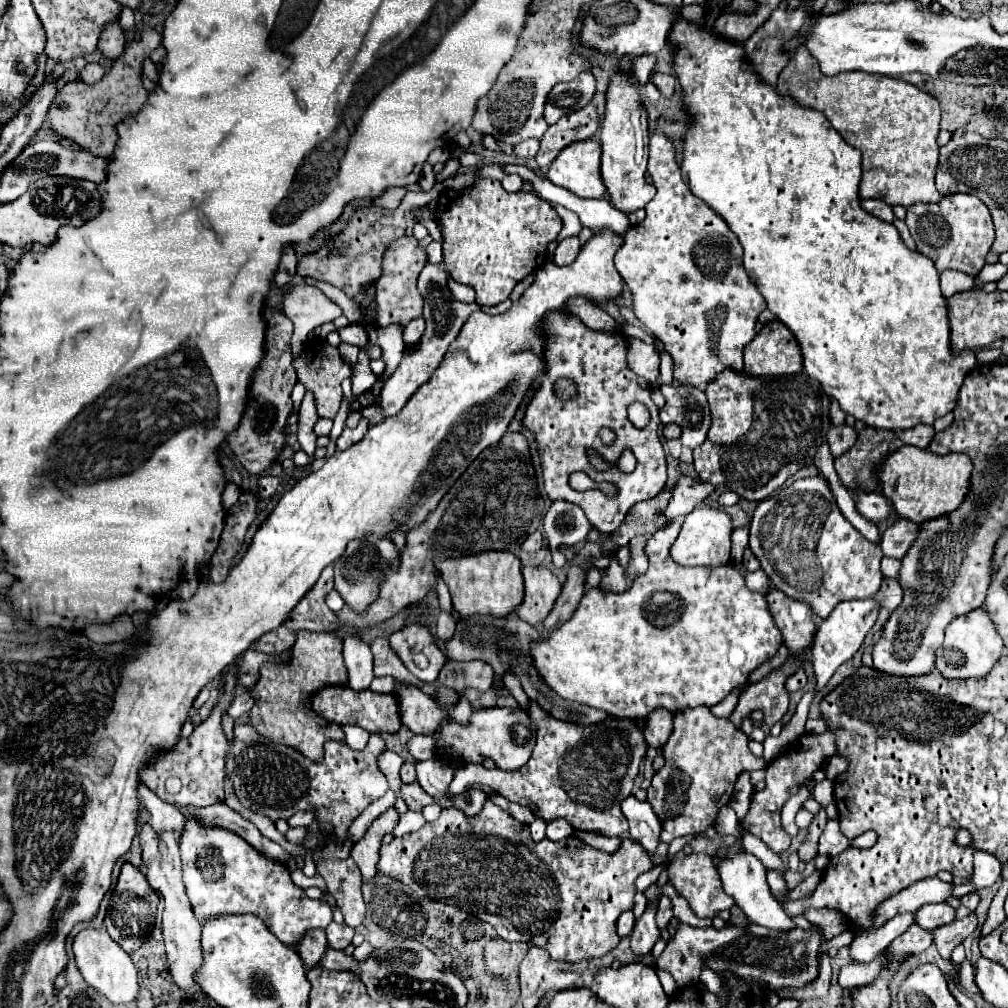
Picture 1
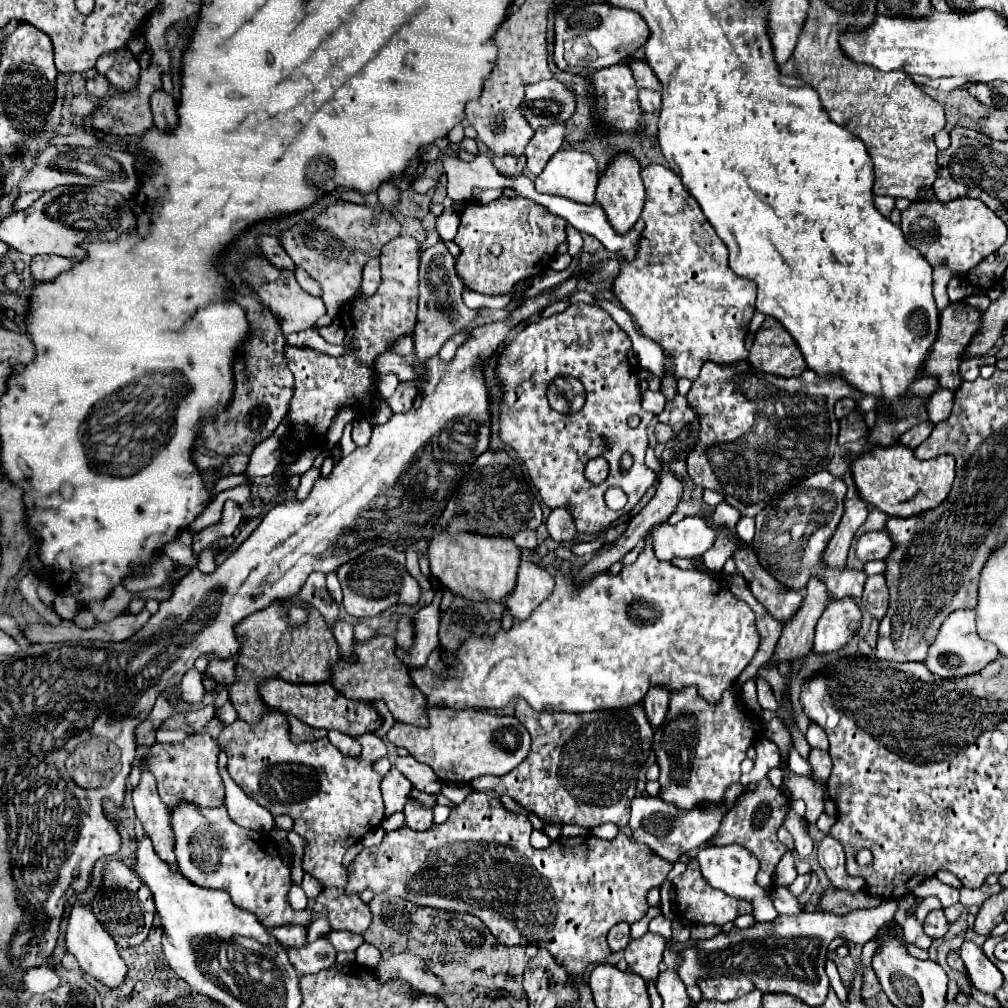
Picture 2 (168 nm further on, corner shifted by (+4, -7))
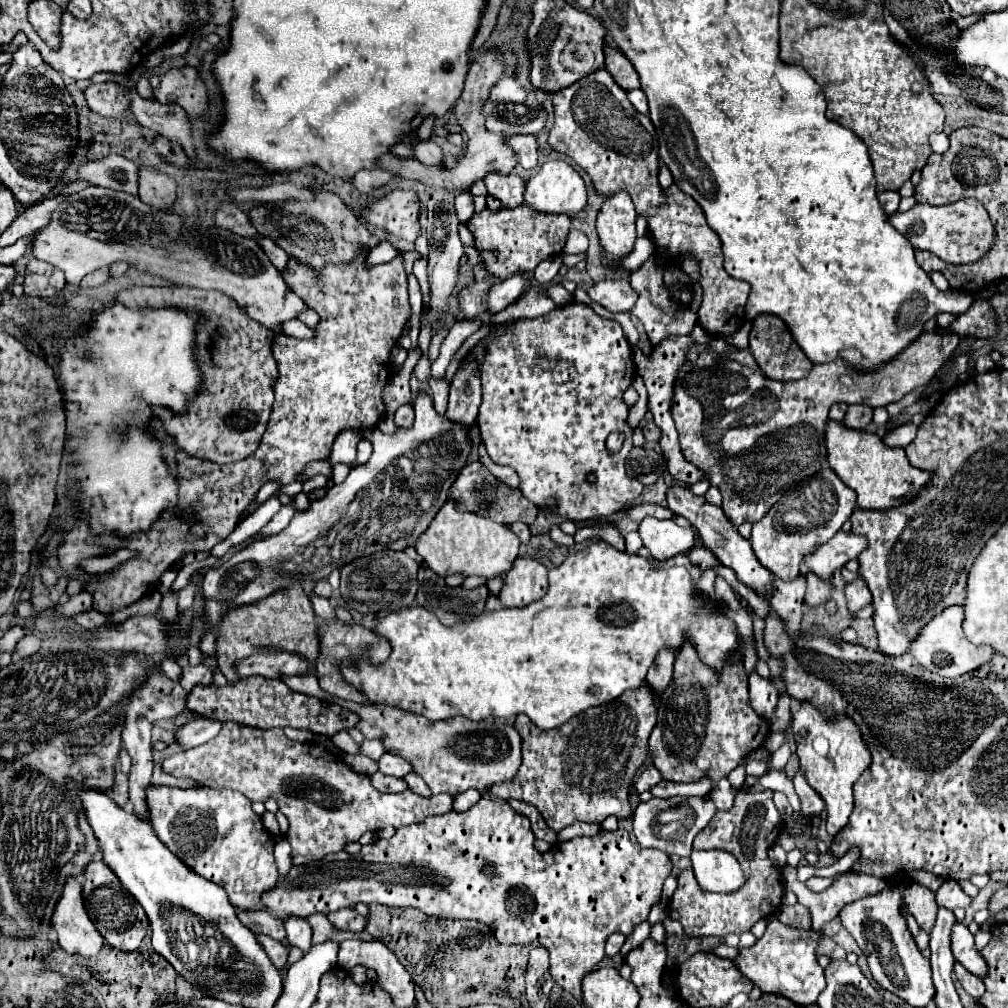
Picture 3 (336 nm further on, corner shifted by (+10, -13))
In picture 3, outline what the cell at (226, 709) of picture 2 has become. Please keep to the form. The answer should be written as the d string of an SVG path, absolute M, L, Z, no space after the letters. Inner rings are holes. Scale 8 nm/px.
M196 718L184 726L178 728L176 732L176 738L178 742L182 744L182 748L194 748L194 746L200 746L208 740L212 740L222 728L222 722L218 720L210 720L210 718Z

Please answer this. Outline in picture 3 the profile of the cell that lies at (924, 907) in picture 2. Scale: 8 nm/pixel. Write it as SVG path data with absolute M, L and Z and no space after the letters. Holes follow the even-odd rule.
M944 880L944 884L936 892L936 902L940 908L956 908L962 906L966 908L970 904L970 896L966 896L954 880Z

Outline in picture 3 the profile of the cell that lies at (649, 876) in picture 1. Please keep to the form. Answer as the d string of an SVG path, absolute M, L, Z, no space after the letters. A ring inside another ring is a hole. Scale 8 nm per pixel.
M658 902L652 906L650 910L650 916L648 916L648 922L650 924L656 924L656 922L664 922L668 918L668 908L664 902Z

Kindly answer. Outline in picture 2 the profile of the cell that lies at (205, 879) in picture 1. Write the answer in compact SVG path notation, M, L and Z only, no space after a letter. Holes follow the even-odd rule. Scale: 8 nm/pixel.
M188 800L170 808L170 824L176 840L176 862L188 880L204 888L226 890L234 904L252 912L266 928L284 924L306 926L310 922L312 910L296 912L286 900L292 886L290 866L282 860L278 844L266 832L238 826L228 816L224 804L220 808L196 808L196 804L188 804Z

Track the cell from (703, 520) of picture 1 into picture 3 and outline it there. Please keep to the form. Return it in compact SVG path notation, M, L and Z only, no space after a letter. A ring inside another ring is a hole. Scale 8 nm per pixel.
M644 518L638 528L644 546L652 552L656 560L666 560L676 554L686 554L696 546L694 530L690 526L682 528L674 520Z

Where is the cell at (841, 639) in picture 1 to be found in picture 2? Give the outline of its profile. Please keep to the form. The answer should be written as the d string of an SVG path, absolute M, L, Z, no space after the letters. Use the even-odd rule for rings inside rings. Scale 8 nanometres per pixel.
M852 598L830 600L816 626L814 652L834 652L860 630L860 612Z

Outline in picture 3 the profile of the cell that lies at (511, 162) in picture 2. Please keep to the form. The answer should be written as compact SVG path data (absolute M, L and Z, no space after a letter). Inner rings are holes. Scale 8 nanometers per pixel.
M490 172L484 176L484 184L488 194L498 198L506 208L516 208L524 202L524 180L516 174Z

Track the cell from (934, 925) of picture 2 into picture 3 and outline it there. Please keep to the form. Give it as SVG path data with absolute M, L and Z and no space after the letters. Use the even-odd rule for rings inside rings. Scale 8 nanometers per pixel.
M912 882L912 884L904 886L902 896L904 896L906 910L910 910L910 914L916 918L918 926L930 934L930 930L934 928L934 922L936 922L936 912L938 912L934 892Z

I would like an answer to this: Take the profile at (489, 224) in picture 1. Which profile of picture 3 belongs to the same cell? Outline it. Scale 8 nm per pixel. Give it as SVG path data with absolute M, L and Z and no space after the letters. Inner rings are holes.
M528 204L518 208L500 208L498 212L484 208L466 222L480 252L484 270L494 280L506 280L512 274L530 274L542 260L560 254L570 232L570 218L566 214L544 214Z

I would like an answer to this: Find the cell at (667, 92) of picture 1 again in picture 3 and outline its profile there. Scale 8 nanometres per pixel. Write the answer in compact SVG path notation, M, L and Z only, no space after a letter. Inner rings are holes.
M606 46L604 50L606 54L606 70L614 76L614 80L624 88L624 90L638 90L640 88L640 78L638 78L638 72L634 70L632 62L618 50Z

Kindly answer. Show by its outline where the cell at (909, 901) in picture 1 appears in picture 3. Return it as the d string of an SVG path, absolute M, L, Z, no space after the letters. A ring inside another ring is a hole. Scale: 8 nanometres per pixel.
M774 918L768 922L764 936L758 938L754 946L738 948L740 954L738 958L734 958L734 966L762 992L784 996L800 1006L812 1006L816 1004L818 996L826 988L824 970L816 960L816 948L820 940L822 940L822 932L814 928L810 930L792 928Z

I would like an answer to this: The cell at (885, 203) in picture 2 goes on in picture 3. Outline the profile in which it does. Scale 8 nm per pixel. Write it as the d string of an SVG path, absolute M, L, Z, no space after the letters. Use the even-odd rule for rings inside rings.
M880 192L878 200L880 200L886 214L894 214L900 204L900 194L898 192Z

